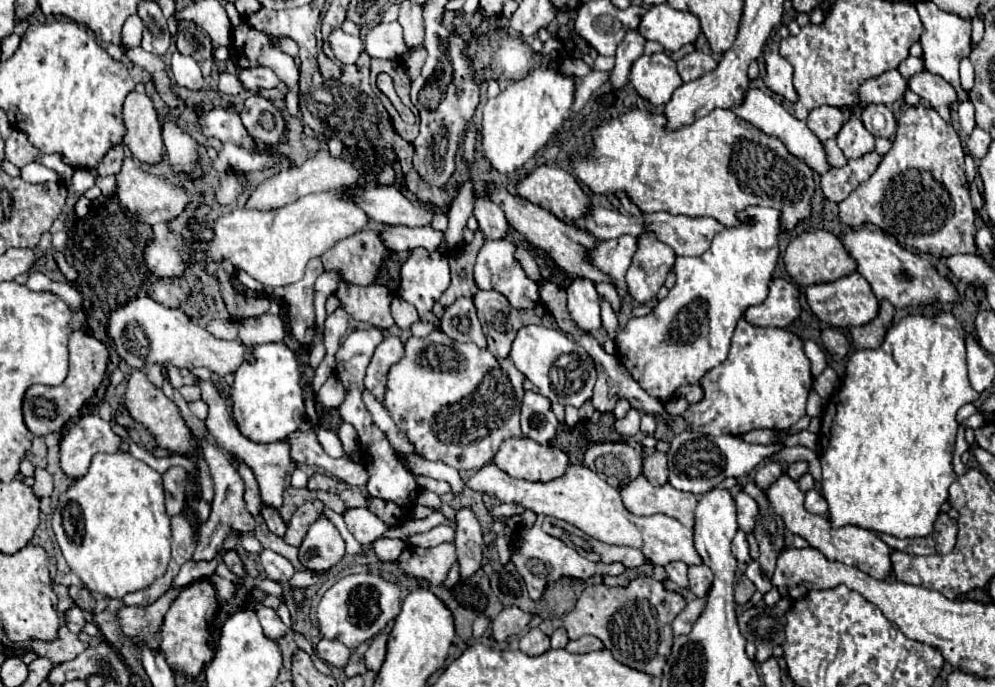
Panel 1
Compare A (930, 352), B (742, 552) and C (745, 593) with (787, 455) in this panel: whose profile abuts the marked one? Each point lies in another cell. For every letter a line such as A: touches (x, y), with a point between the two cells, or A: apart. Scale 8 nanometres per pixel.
A: touches (820, 467)
B: apart
C: apart

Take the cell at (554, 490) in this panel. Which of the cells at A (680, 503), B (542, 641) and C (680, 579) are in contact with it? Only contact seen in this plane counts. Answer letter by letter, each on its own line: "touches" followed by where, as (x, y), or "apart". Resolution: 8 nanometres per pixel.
A: touches (652, 514)
B: apart
C: touches (677, 561)

